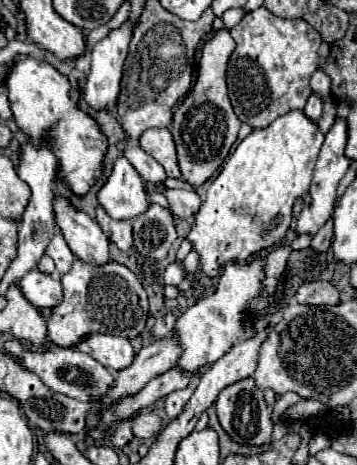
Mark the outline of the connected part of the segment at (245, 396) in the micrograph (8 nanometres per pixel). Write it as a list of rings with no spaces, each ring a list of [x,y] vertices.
[[[244,378],[226,386],[216,398],[216,412],[222,428],[232,436],[232,440],[250,446],[270,444],[270,436],[272,436],[270,412],[264,402],[264,392],[254,384],[252,378]]]

